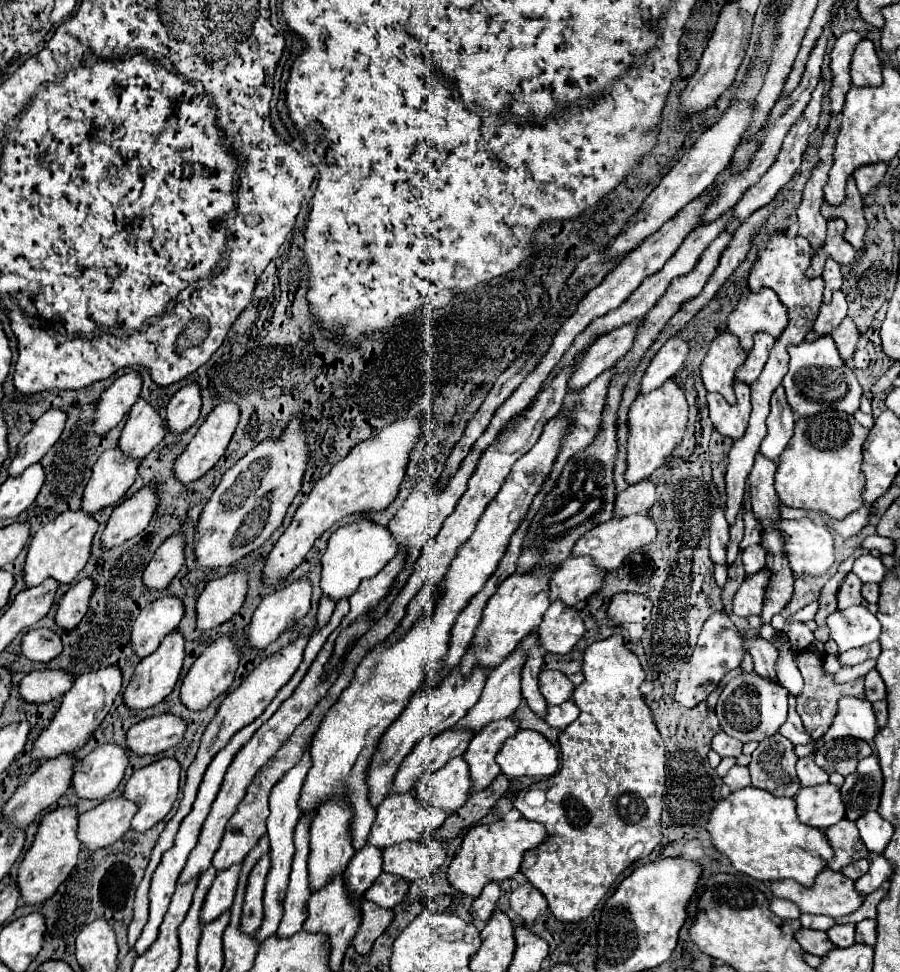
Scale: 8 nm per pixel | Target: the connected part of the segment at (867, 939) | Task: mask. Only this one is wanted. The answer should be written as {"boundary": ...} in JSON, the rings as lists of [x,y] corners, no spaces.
{"boundary":[[[865,919],[861,923],[855,925],[855,943],[867,943],[867,945],[875,945],[875,927],[877,927],[877,921],[875,919]]]}

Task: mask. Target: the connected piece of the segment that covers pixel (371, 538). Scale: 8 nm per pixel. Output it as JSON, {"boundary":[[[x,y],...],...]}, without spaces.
{"boundary":[[[367,519],[339,527],[335,533],[331,533],[331,537],[327,541],[327,549],[321,557],[321,591],[323,591],[323,595],[333,601],[349,599],[357,591],[359,583],[363,579],[371,579],[373,575],[377,575],[397,555],[397,551],[399,551],[399,547],[393,541],[387,527],[375,525]]]}

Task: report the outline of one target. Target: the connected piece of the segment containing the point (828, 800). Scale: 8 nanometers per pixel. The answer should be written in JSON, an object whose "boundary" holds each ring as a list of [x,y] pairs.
{"boundary":[[[831,783],[803,787],[797,793],[795,803],[799,821],[809,827],[827,829],[845,817],[845,805],[841,801],[839,787]]]}

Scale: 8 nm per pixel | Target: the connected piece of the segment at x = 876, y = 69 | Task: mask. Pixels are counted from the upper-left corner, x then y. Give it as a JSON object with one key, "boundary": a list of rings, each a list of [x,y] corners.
{"boundary":[[[861,39],[851,59],[851,85],[877,87],[881,83],[881,61],[875,53],[875,45],[869,39]]]}

